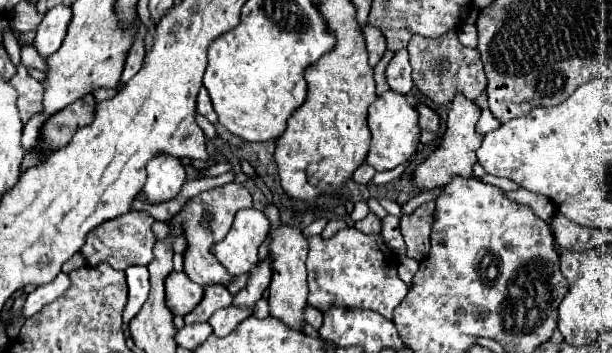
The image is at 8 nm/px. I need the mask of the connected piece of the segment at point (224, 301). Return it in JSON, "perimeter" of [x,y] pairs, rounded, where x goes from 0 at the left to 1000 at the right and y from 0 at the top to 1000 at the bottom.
{"perimeter":[[[340,810],[340,816],[333,816],[333,844],[330,844],[330,856],[327,856],[310,890],[301,895],[301,912],[304,912],[304,918],[340,912],[340,901],[343,901],[353,878],[376,867],[379,850],[382,850],[382,839],[373,827],[373,816],[366,816],[366,810]]]}

